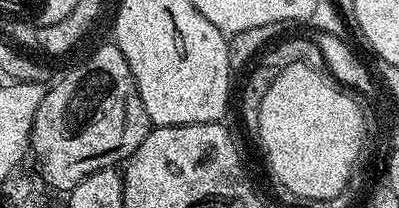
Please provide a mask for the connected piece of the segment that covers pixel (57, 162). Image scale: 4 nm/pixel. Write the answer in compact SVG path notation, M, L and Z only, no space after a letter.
M115 43L104 44L85 64L72 68L64 77L57 79L44 93L42 106L32 127L31 155L36 155L36 164L40 167L39 175L49 189L64 188L70 190L90 174L103 168L120 166L129 156L142 146L146 134L150 131L150 121L146 106L138 94L138 86L122 50Z

